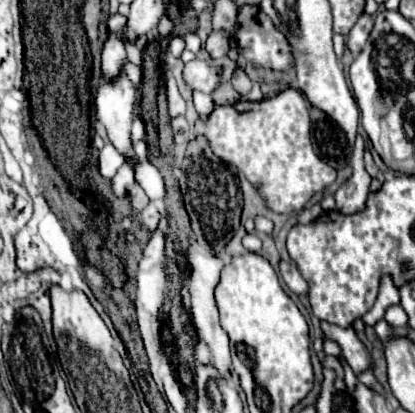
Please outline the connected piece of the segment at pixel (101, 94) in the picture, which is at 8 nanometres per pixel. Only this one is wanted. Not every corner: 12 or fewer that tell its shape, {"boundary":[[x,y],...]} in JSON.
{"boundary":[[125,75],[103,81],[95,97],[97,119],[125,159],[137,87]]}

